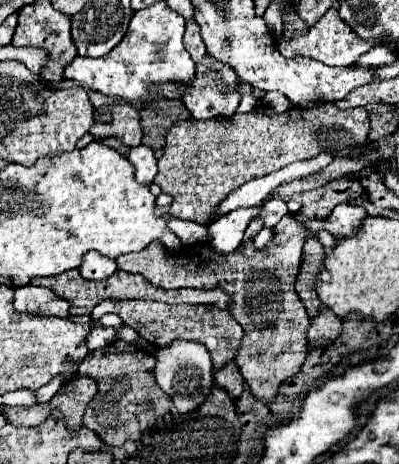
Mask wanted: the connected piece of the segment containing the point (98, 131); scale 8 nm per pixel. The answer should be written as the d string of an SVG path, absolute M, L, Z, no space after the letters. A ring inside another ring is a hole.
M110 103L110 105L104 105L102 109L110 109L114 119L112 119L112 123L102 123L98 119L90 127L92 137L96 141L106 139L106 137L116 137L116 139L124 141L130 147L138 147L140 139L142 139L138 109L132 107L130 103Z

